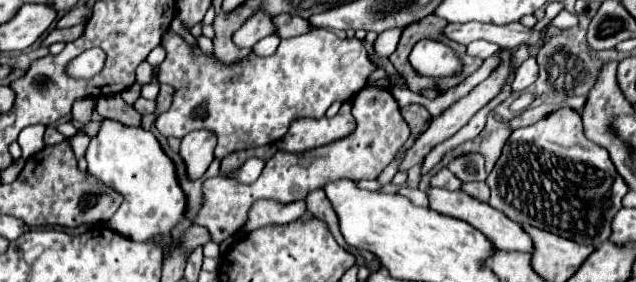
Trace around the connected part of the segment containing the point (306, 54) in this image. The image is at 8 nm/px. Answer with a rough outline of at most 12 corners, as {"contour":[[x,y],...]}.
{"contour":[[170,29],[164,137],[208,129],[218,159],[324,117],[376,69],[324,29],[230,65]]}

